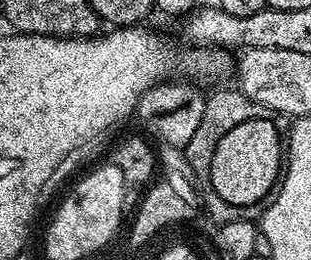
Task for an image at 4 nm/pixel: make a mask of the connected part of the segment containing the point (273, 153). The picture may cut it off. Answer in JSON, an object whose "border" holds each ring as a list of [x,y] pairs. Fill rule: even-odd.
{"border":[[[259,118],[240,122],[240,126],[228,130],[215,146],[214,153],[208,158],[210,181],[224,202],[230,202],[232,206],[254,203],[279,183],[284,168],[284,140],[278,137],[278,128],[272,121]]]}

